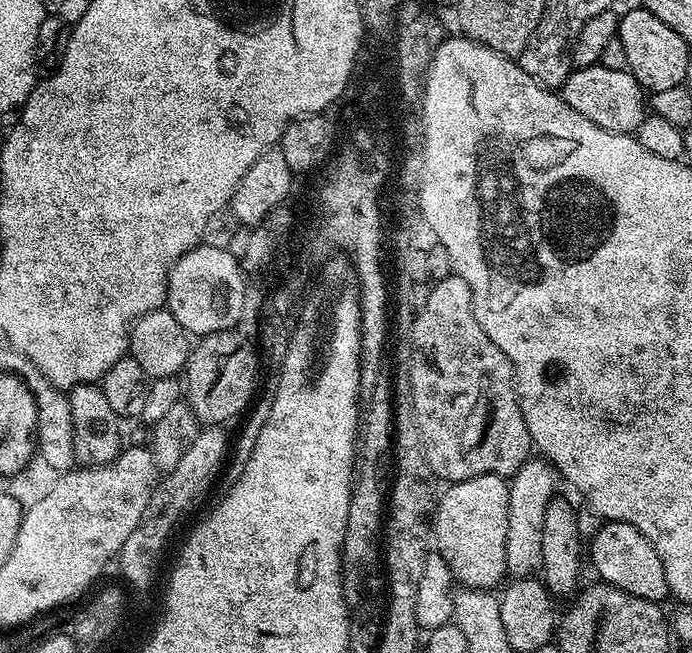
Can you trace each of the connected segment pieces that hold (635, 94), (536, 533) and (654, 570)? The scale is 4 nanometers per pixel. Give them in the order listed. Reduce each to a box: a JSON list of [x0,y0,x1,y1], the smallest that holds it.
[[562,63,646,133],[506,458,557,578],[590,520,669,602]]

